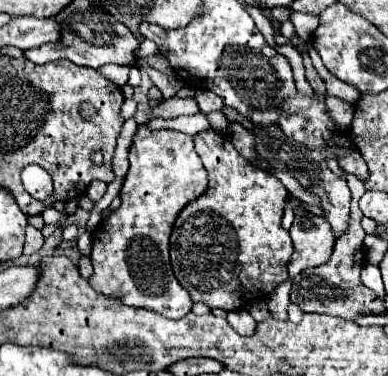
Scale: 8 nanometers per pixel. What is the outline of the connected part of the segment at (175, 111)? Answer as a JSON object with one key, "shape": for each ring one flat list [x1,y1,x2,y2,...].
{"shape":[[163,99,159,105,155,105,151,109,149,117,163,117,163,119,171,119,171,117,179,117,179,115,195,115,199,113,199,105,195,99]]}

